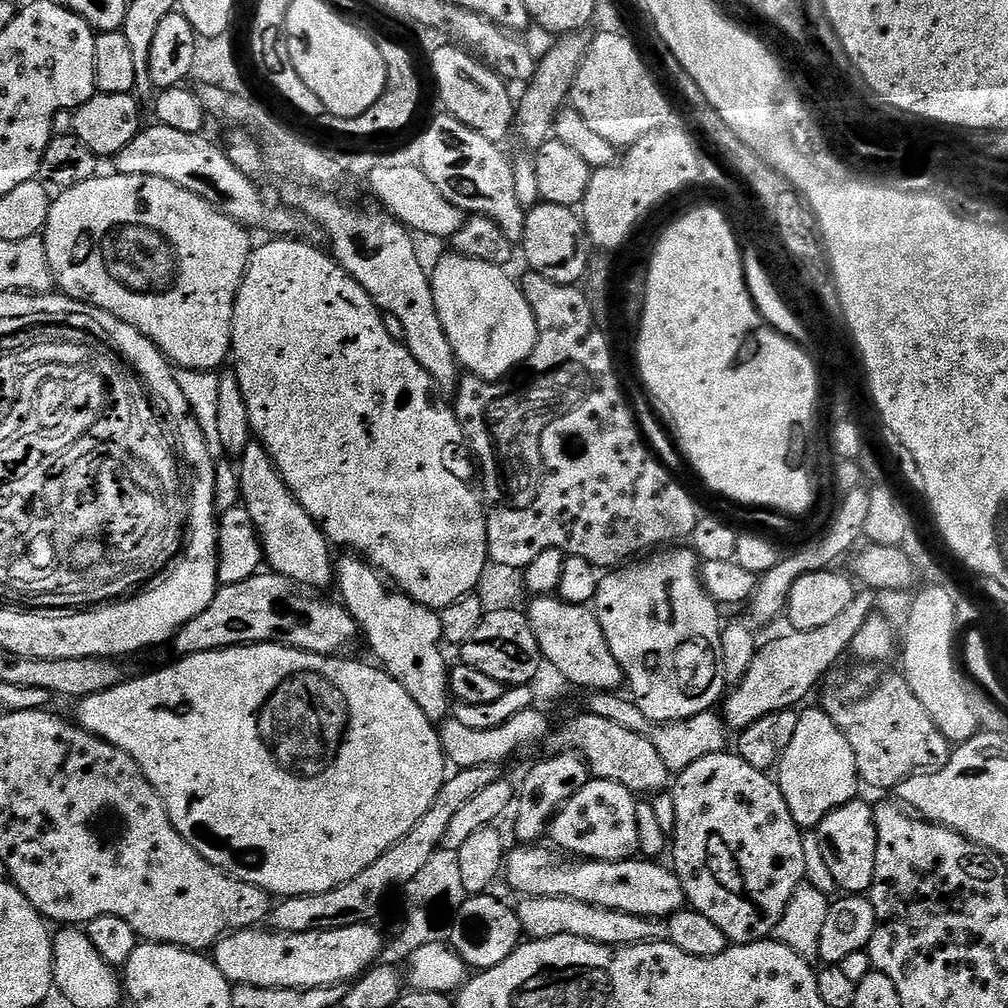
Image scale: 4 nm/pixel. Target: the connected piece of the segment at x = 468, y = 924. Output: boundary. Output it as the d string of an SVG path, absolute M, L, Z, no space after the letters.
M493 894L469 896L462 910L458 910L446 932L447 943L468 963L469 969L483 970L498 966L498 962L506 962L510 954L520 947L522 933L516 917L516 909L510 903L503 904Z

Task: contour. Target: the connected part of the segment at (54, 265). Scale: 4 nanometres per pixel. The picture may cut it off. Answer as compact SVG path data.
M97 174L92 180L82 182L73 188L63 189L53 199L48 215L48 225L44 228L42 235L55 287L63 295L98 306L102 310L114 314L114 318L118 318L122 322L134 326L142 334L146 334L146 338L150 338L150 342L158 345L162 354L168 357L176 368L189 368L199 372L223 369L232 351L234 302L238 298L238 290L242 286L244 275L248 269L248 259L251 258L254 251L254 243L252 244L251 238L248 237L251 236L249 229L231 220L226 214L222 214L210 202L198 198L198 194L190 194L190 190L182 190L182 186L174 186L174 182L166 182L166 178L111 175Z

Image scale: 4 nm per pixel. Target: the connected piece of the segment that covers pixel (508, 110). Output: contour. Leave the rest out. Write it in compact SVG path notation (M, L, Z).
M444 44L432 52L432 76L436 79L436 92L444 107L441 109L458 118L462 126L470 126L470 130L482 134L482 138L490 138L490 142L500 144L508 135L513 135L516 119L516 104L514 96L508 93L509 85L471 51L455 47Z

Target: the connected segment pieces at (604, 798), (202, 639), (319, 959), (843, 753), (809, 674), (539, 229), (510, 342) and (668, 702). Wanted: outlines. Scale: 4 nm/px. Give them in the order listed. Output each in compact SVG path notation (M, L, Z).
M589 779L582 790L578 790L557 812L550 825L550 840L561 853L573 852L573 857L586 860L630 860L640 852L638 842L638 814L636 813L637 797L618 782Z
M271 570L261 571L255 576L246 578L246 582L234 582L233 584L225 584L216 591L216 597L214 602L210 602L210 606L206 606L206 610L202 610L202 614L198 614L198 618L194 618L187 624L185 628L180 629L174 637L174 645L180 651L181 657L193 656L196 652L212 652L216 648L238 648L242 644L285 644L288 648L297 648L303 652L313 652L319 656L336 656L348 643L351 642L355 636L358 636L358 629L356 626L356 619L354 619L349 613L343 603L335 602L331 604L328 600L323 600L323 595L313 594L309 589L295 584L294 581L288 580L284 576L277 576L275 572Z
M371 923L355 924L345 928L331 928L325 932L307 932L290 934L261 930L259 927L246 928L243 932L230 932L214 945L214 959L218 970L234 986L249 984L263 988L330 988L344 986L355 981L381 959L380 951L384 948L384 936Z
M820 706L800 712L798 730L794 730L790 746L780 753L779 772L782 798L786 798L786 806L790 806L790 814L794 814L794 822L801 830L815 830L826 814L857 799L859 792L856 791L862 788L858 762L854 750L850 750L850 742L846 742L846 734L842 734Z
M864 588L857 591L854 602L850 602L829 625L810 631L792 630L786 636L763 643L743 679L723 699L722 715L729 729L739 732L764 716L797 707L842 654L851 649L854 638L877 606L876 590Z
M543 202L537 204L534 214L524 217L523 248L525 258L532 263L529 264L531 271L542 274L546 278L556 276L554 282L559 284L572 285L572 276L583 281L587 273L590 244L586 239L581 217L571 208Z
M447 255L430 272L434 306L438 306L442 330L446 330L446 338L450 338L450 346L461 369L467 370L471 375L480 376L483 380L505 379L527 361L536 345L536 319L528 299L524 297L519 283L515 279L512 281L501 265L476 260L473 256Z
M676 546L671 550L660 550L647 558L640 558L615 570L605 571L599 577L599 584L594 599L594 611L598 622L602 626L602 634L606 634L606 646L610 646L610 654L614 654L618 666L624 671L626 688L632 691L630 693L631 699L638 706L638 710L642 710L642 714L646 714L646 718L652 724L672 724L676 720L694 718L694 714L713 711L721 703L722 697L726 692L726 685L720 666L720 651L722 650L722 642L720 641L720 633L722 631L721 609L704 589L702 564L698 559L697 553L691 547L689 547L690 549L684 547L688 546Z

